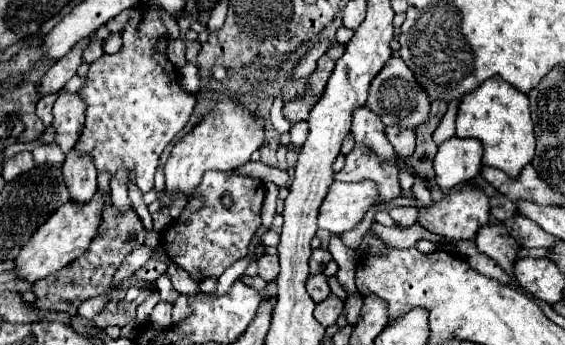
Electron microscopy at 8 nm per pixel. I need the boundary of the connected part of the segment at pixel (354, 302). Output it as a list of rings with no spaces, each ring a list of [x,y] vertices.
[[[359,294],[350,295],[346,299],[342,314],[346,316],[349,325],[354,327],[357,324],[362,305],[363,298]]]

